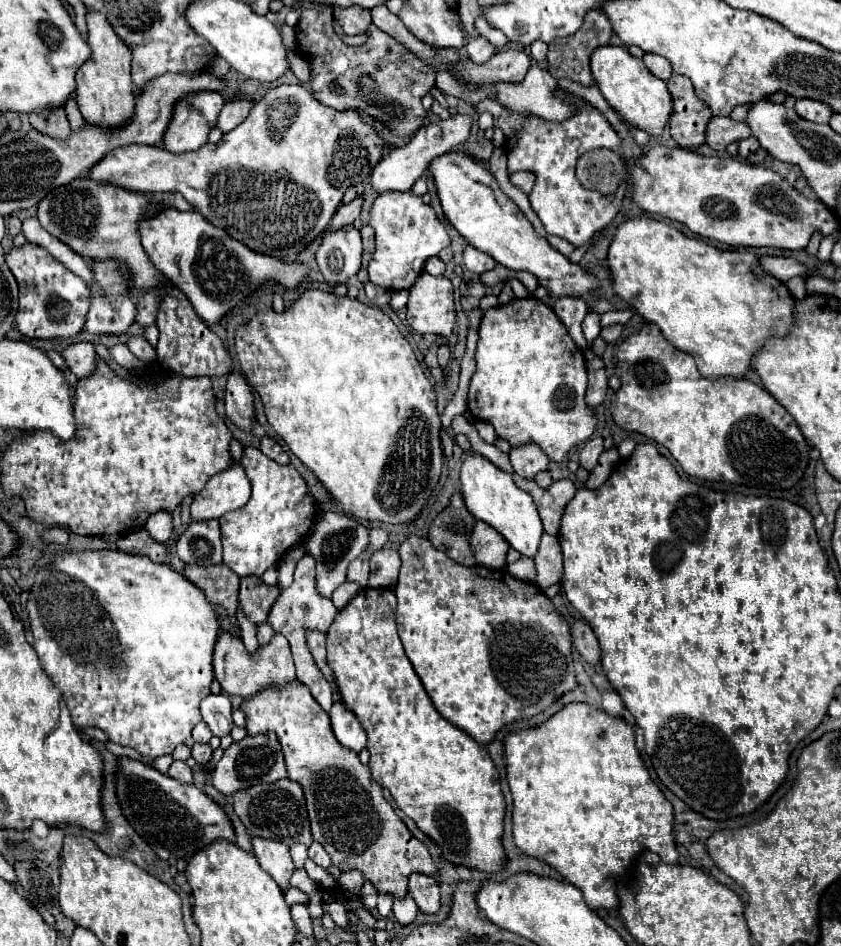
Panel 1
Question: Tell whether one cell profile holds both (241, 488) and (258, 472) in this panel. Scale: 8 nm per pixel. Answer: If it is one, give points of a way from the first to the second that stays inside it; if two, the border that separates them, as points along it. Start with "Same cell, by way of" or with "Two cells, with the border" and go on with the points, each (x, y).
Two cells, with the border (219, 520), (229, 511), (236, 511), (244, 507), (251, 498), (252, 485), (249, 476), (240, 463)

